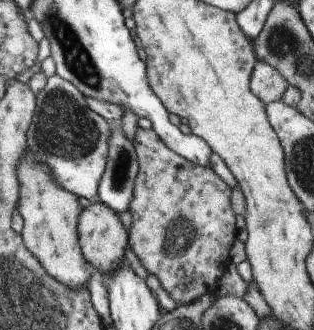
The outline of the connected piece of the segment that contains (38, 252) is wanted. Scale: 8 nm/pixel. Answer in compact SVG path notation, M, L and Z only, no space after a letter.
M30 151L22 153L20 163L16 167L16 177L20 183L16 210L23 220L20 235L26 251L40 263L40 267L50 279L69 290L79 290L86 285L92 268L81 255L78 244L76 219L81 209L78 199L56 183L52 183L48 167L44 167L44 163L36 163Z

